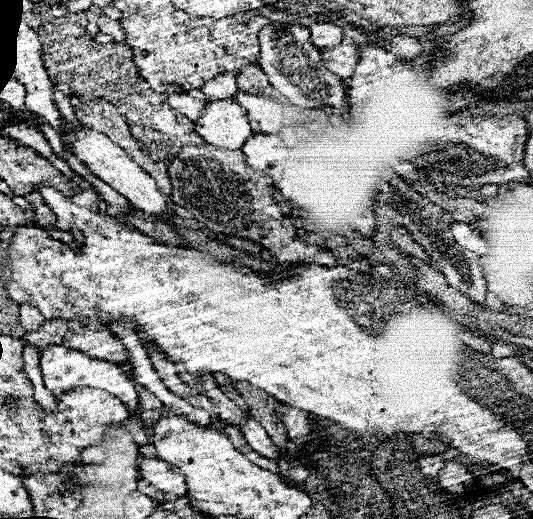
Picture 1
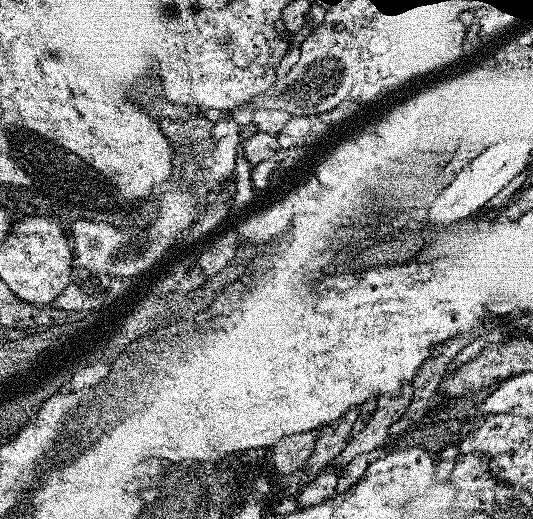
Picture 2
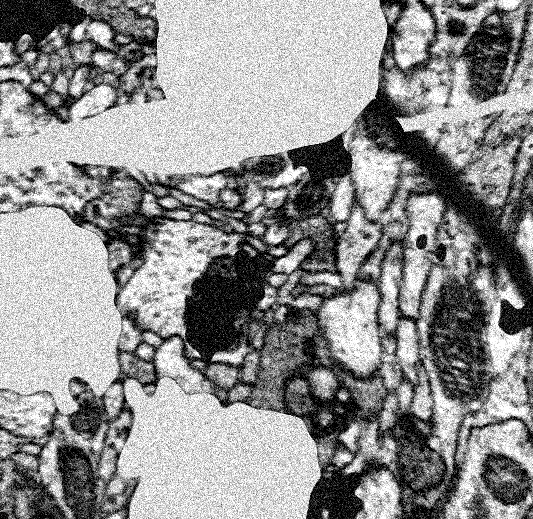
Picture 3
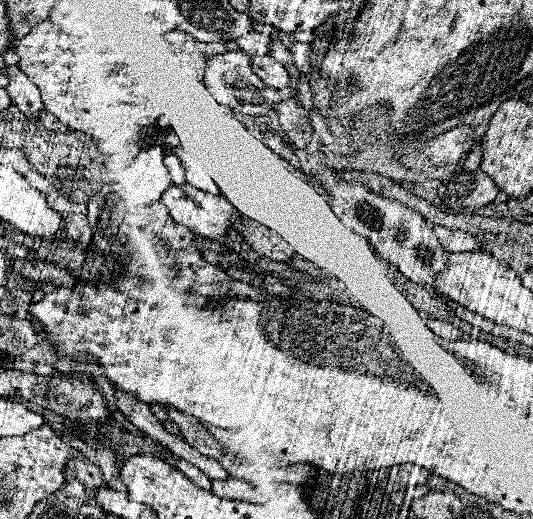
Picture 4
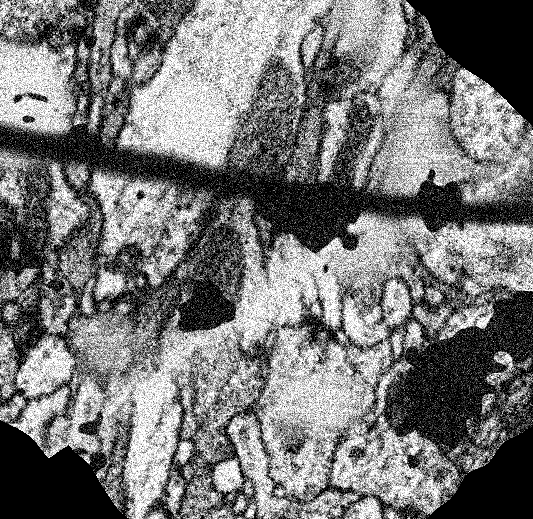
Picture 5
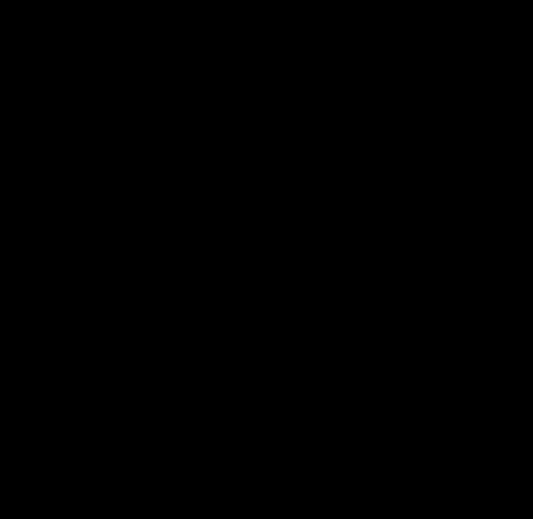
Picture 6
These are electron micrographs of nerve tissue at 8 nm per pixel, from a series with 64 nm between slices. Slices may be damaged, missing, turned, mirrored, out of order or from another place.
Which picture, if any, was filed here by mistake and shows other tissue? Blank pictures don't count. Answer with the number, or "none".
3

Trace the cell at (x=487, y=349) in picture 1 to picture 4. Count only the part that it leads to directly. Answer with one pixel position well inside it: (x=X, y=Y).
(x=446, y=331)

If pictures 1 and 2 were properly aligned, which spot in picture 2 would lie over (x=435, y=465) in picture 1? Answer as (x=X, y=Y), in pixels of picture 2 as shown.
(x=144, y=489)

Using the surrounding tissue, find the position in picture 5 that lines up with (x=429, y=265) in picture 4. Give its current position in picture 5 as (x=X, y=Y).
(x=352, y=97)

